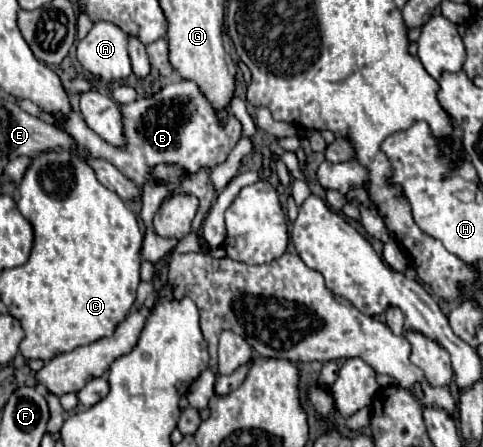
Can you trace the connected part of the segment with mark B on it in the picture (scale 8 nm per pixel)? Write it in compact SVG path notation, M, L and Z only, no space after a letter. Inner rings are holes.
M178 78L176 84L164 86L156 96L150 98L140 98L132 104L120 106L124 124L126 124L126 138L128 146L124 150L114 148L106 144L98 134L94 134L86 122L72 110L66 118L58 112L46 112L40 106L32 104L30 100L18 100L16 102L24 112L38 116L40 120L60 126L68 134L72 134L82 148L86 148L92 156L106 158L112 162L122 174L126 174L130 180L136 184L146 184L152 180L150 172L156 164L178 164L184 166L188 174L198 172L202 166L218 166L226 160L230 150L236 146L240 140L240 122L230 114L226 124L220 124L214 108L210 108L208 100L198 92L198 86L190 80ZM176 106L176 114L174 114ZM64 120L64 122L62 122Z

